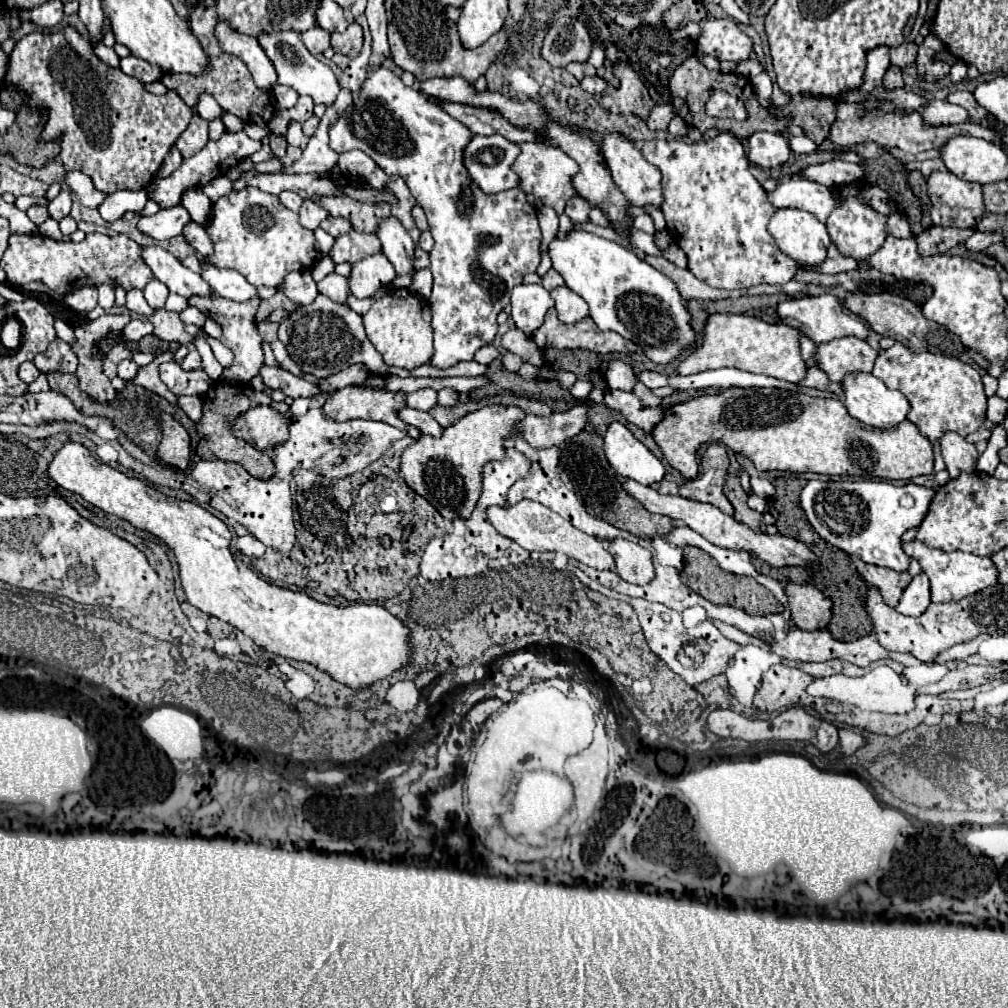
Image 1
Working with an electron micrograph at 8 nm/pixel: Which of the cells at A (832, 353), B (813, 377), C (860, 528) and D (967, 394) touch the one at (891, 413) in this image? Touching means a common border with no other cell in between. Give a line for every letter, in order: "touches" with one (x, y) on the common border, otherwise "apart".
A: touches (856, 372)
B: touches (843, 388)
C: apart
D: touches (896, 390)

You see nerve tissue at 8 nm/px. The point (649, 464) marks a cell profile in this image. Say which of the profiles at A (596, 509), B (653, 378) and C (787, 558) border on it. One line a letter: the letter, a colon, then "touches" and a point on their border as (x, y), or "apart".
A: touches (608, 461)
B: apart
C: touches (636, 481)

